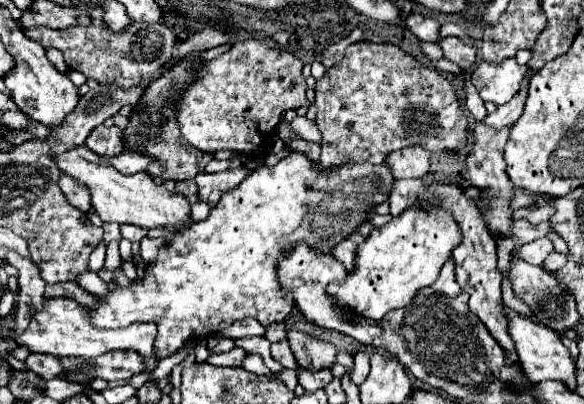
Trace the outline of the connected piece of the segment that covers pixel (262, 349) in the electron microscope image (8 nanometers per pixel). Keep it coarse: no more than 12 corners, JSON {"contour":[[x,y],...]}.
{"contour":[[263,336],[234,340],[247,353],[263,357],[265,365],[277,373],[281,365],[271,357],[269,341]]}

